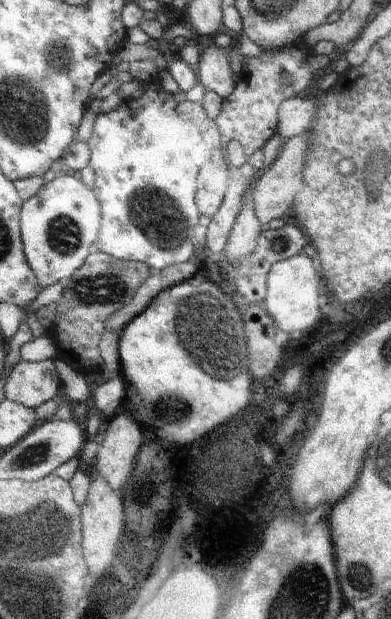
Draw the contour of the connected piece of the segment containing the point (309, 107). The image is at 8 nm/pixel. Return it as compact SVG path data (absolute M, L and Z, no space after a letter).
M303 96L285 99L278 109L279 127L276 136L282 141L310 129L316 117L315 99Z

